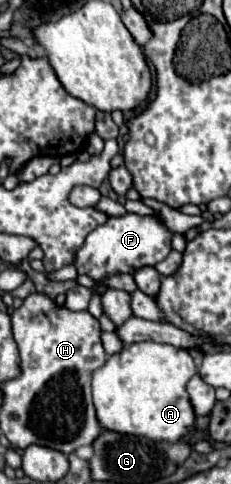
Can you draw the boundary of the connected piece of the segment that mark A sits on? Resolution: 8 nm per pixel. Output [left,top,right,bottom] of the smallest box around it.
[92,342,196,442]

